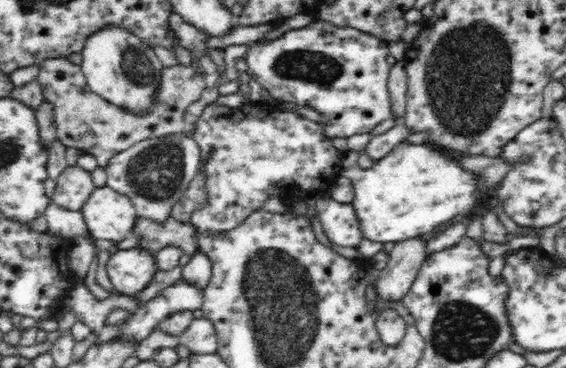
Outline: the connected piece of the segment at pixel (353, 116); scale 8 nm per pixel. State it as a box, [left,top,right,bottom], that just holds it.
[243,18,393,140]

